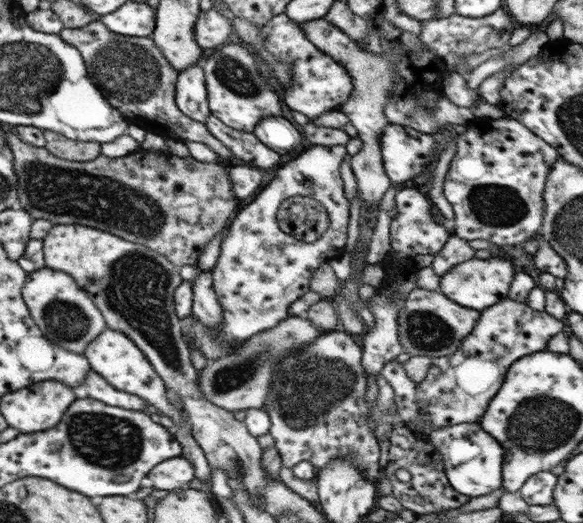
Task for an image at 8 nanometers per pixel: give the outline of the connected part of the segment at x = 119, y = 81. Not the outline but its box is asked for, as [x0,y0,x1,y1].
[59,20,232,162]

